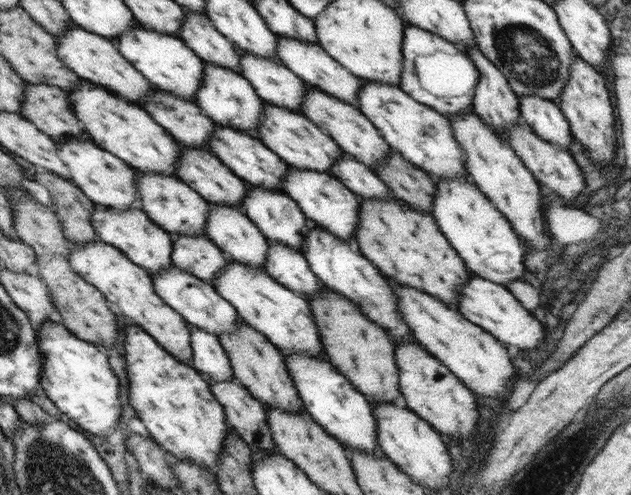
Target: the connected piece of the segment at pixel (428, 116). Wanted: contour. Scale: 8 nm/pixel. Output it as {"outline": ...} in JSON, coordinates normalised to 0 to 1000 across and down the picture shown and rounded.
{"outline":[[[575,162],[567,220],[602,263],[620,301],[683,358],[742,364],[735,307],[721,283],[712,240],[697,226],[655,202],[634,172]]]}

